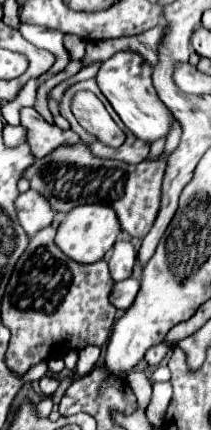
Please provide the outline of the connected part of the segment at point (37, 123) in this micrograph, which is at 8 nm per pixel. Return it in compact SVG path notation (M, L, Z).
M33 107L21 109L21 123L27 131L27 145L31 147L31 153L35 157L43 157L51 153L59 145L71 145L79 141L79 135L75 131L61 130L57 125L49 125L41 119L41 115Z

